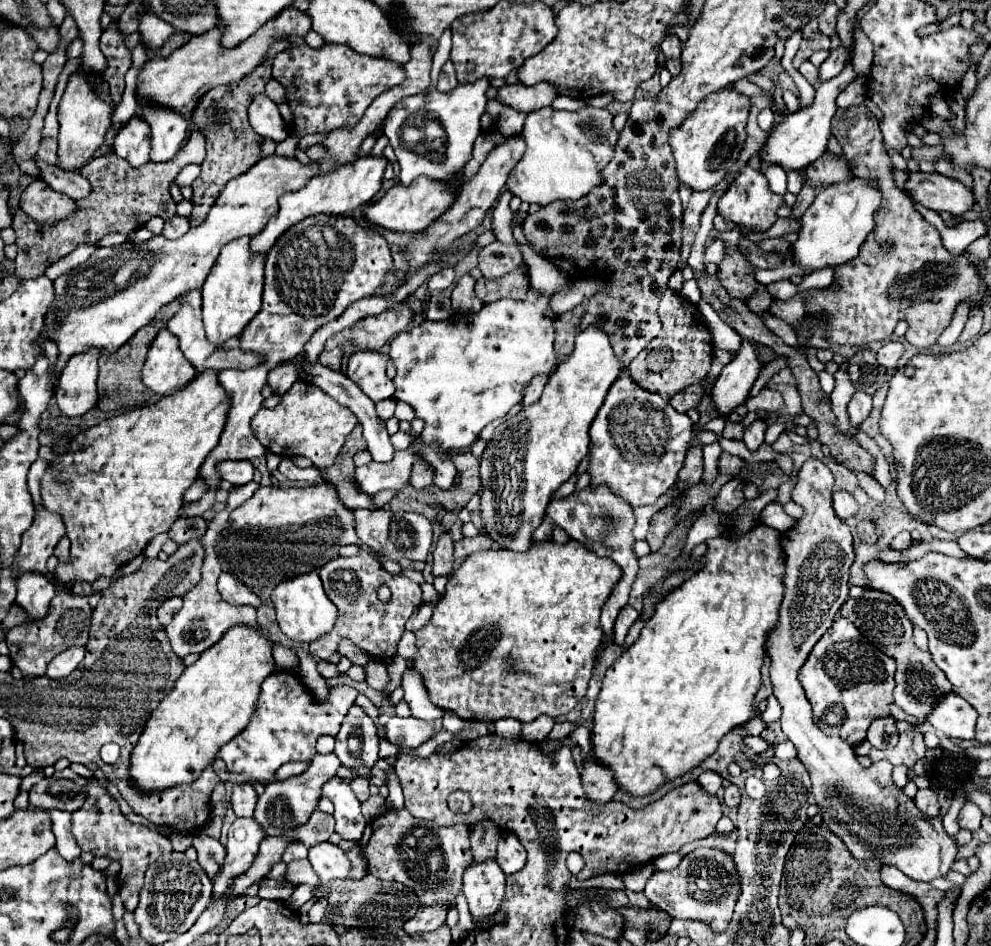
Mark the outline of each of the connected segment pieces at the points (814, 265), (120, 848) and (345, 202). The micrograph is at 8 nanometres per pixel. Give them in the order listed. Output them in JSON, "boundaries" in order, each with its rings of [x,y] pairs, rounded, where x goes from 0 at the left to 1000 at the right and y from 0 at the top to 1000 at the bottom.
{"boundaries":[[[[861,188],[861,192],[849,192],[826,201],[820,216],[808,230],[806,252],[800,258],[800,277],[810,283],[828,285],[861,275],[867,268],[867,260],[875,252],[875,247],[881,243],[881,226],[887,218],[887,201],[883,201],[875,195],[875,190],[869,188]]],[[[98,825],[90,827],[90,844],[84,850],[84,856],[78,856],[74,860],[74,884],[84,901],[92,901],[94,905],[106,905],[122,913],[122,920],[118,924],[118,937],[124,958],[130,964],[134,964],[140,953],[140,941],[144,937],[144,926],[150,913],[154,913],[160,905],[171,903],[175,899],[169,884],[152,875],[132,871],[122,860],[120,850],[108,839],[108,835]]],[[[368,165],[368,167],[362,167],[362,171],[356,171],[354,175],[346,175],[342,180],[334,182],[334,184],[314,188],[300,203],[286,205],[282,209],[282,224],[280,224],[280,228],[273,230],[273,235],[269,235],[269,239],[257,252],[253,252],[251,260],[253,260],[255,268],[269,271],[269,266],[282,254],[282,249],[286,245],[290,245],[294,239],[302,237],[306,230],[312,230],[312,228],[318,228],[318,226],[350,228],[350,226],[358,224],[362,218],[370,216],[382,203],[382,199],[384,199],[388,175],[391,175],[391,167],[388,165],[384,165],[384,167],[380,167],[380,165]]]]}

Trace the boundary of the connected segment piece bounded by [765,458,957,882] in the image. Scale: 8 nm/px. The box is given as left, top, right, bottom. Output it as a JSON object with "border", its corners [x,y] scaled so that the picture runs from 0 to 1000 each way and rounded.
{"border":[[[816,484],[798,520],[798,529],[810,537],[810,545],[788,564],[788,581],[792,588],[792,626],[786,643],[786,655],[774,670],[772,687],[778,696],[780,734],[790,748],[790,776],[802,786],[808,805],[818,818],[820,841],[824,846],[830,871],[845,882],[857,901],[867,907],[883,907],[891,913],[905,915],[913,926],[927,932],[939,932],[958,922],[966,905],[966,892],[956,884],[950,867],[960,852],[960,835],[950,835],[948,865],[931,865],[925,852],[899,825],[899,805],[889,803],[871,812],[865,805],[861,791],[849,780],[832,778],[820,763],[818,744],[814,742],[808,721],[804,719],[806,704],[814,698],[822,679],[837,666],[845,645],[857,632],[857,600],[863,590],[861,567],[851,550],[845,548],[841,535],[841,501],[824,484]]]}

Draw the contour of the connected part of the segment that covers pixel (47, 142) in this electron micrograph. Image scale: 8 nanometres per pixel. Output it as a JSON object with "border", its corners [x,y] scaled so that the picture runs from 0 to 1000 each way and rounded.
{"border":[[[41,146],[37,165],[49,173],[58,173],[58,148],[55,146]]]}

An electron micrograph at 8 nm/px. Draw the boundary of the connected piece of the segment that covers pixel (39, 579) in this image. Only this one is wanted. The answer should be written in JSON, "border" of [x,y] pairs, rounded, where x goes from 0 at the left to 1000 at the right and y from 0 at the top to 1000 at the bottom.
{"border":[[[21,607],[17,611],[15,638],[27,647],[27,655],[35,658],[47,651],[58,619],[43,607]]]}

